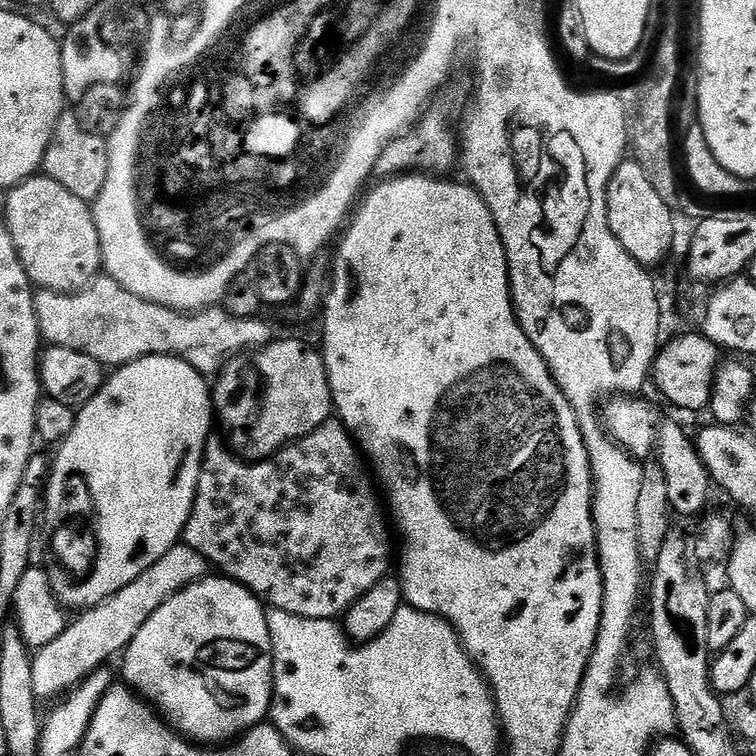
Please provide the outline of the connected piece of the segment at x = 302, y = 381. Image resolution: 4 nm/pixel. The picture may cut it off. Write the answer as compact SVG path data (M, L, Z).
M273 340L261 348L251 349L232 357L221 368L213 385L213 411L226 432L228 446L242 460L264 460L317 429L331 419L332 391L325 370L323 355L300 340Z

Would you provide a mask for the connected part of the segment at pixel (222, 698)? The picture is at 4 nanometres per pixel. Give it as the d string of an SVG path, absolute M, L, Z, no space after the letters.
M202 579L174 594L134 634L130 646L122 653L123 683L147 701L173 729L204 746L219 745L255 728L269 715L274 691L272 635L265 605L238 581L219 579Z

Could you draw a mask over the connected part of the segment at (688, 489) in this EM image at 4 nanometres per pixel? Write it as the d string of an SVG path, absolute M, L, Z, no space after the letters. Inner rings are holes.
M620 394L617 395L615 398L609 399L607 403L603 405L604 408L604 425L602 425L603 431L606 433L607 436L609 436L615 444L620 445L620 447L625 448L629 452L631 456L635 456L637 458L648 458L644 456L648 456L652 452L652 447L655 446L656 444L656 456L655 459L660 463L662 466L662 470L666 474L666 487L668 487L668 491L670 493L670 502L672 503L672 510L673 513L678 517L680 516L696 516L699 514L700 511L703 510L704 507L707 506L708 504L708 495L711 494L711 492L714 492L714 485L712 482L711 476L708 475L708 467L704 465L702 462L702 458L698 454L698 450L696 449L693 437L691 435L687 436L686 433L683 432L682 429L679 428L678 425L676 424L664 424L660 428L660 433L657 434L656 436L656 423L659 422L660 416L658 413L656 413L656 408L652 404L647 404L646 401L644 400L636 400L640 398L633 398L631 395L628 394Z

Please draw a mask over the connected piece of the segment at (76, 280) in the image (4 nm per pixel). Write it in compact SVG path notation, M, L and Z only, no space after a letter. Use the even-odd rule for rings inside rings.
M37 174L19 184L17 188L11 189L7 196L8 201L4 204L4 216L8 219L6 227L18 250L18 258L29 280L37 289L46 292L80 292L101 275L104 262L102 246L89 201L74 198L70 190L58 186L58 182L43 174Z

